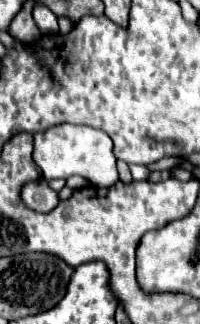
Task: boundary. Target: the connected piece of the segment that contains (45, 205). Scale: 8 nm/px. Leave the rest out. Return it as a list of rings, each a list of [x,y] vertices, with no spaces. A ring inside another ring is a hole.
[[[44,178],[28,182],[22,186],[22,202],[36,212],[50,212],[56,208],[58,192],[54,192]]]

